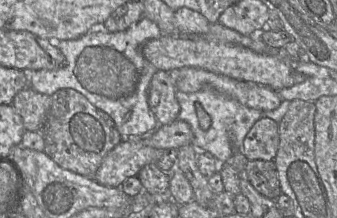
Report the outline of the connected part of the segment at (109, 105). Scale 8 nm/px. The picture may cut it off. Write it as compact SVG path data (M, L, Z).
M144 16L120 32L103 29L104 24L75 40L53 40L65 57L65 65L56 70L24 70L27 87L48 96L60 89L74 89L112 118L123 140L145 137L161 125L148 105L150 83L158 70L142 55L141 47L163 33L155 22Z

